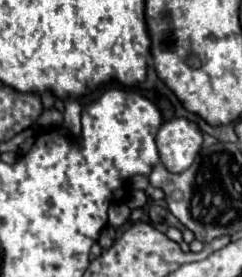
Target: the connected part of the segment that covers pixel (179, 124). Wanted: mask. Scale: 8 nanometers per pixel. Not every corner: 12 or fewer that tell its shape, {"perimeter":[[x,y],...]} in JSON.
{"perimeter":[[187,118],[157,132],[163,166],[183,172],[201,150],[203,134]]}

